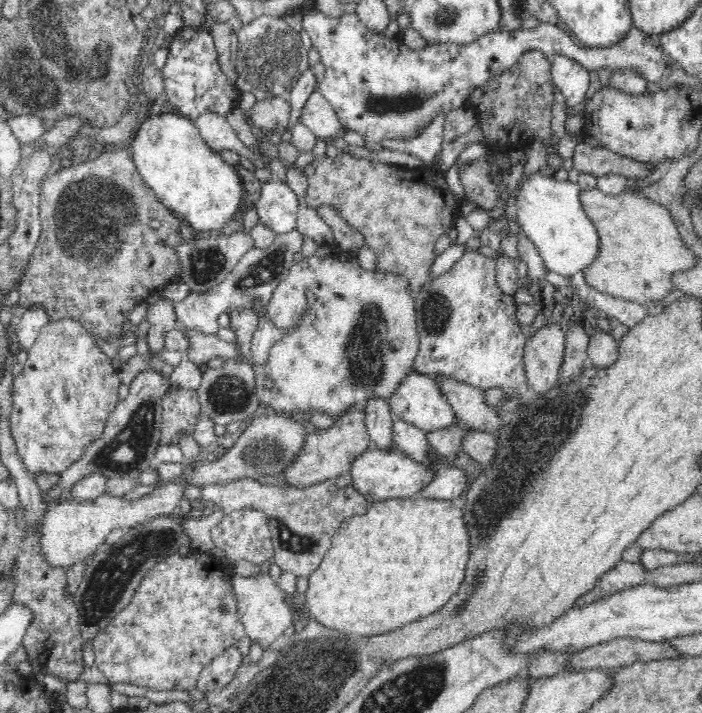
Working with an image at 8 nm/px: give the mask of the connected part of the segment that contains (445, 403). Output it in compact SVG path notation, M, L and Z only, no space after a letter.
M412 372L409 377L401 383L400 389L386 400L389 404L392 417L402 419L426 433L446 429L455 425L459 418L454 413L453 404L450 404L447 397L440 391L440 385L428 375Z

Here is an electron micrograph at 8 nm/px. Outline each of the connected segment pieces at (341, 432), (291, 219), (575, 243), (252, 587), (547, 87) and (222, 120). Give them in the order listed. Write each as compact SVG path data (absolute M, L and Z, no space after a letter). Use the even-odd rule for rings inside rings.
M352 406L338 416L334 425L328 430L308 435L302 451L286 469L286 478L282 478L282 484L290 485L290 487L307 487L332 477L347 475L351 462L371 447L371 437L365 424L367 416L364 406Z
M276 177L262 184L257 208L259 222L277 235L296 229L298 197Z
M535 173L522 178L520 182L520 190L516 194L516 216L518 216L518 224L522 228L521 232L528 237L534 246L538 249L539 255L542 257L545 266L550 271L562 275L564 278L570 278L577 272L583 272L583 268L587 267L599 251L599 236L593 222L587 217L579 200L579 193L583 190L591 190L597 187L598 180L591 174L580 173L578 182L572 183L568 180L556 180L556 178L542 176Z
M263 568L262 573L255 576L232 575L231 583L237 600L238 614L245 628L245 635L251 641L256 641L262 649L271 649L274 639L283 634L284 630L293 624L293 611L286 603L285 593L272 580L270 573Z
M538 49L526 51L509 69L472 89L468 95L468 106L478 116L485 138L482 145L496 154L506 154L514 148L524 147L531 139L539 139L546 146L547 164L554 170L561 168L563 159L555 152L558 140L551 136L553 132L550 129L553 89L551 61Z
M214 112L202 113L194 123L207 145L214 151L219 152L228 149L244 154L244 152L250 150L238 139L236 132L232 129L226 117L220 114Z

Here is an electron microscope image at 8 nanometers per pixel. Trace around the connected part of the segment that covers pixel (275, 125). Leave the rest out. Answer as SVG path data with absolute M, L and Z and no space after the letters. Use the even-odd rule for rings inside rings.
M287 95L267 98L260 102L255 102L248 111L251 120L250 124L269 132L284 130L290 124L290 103Z

